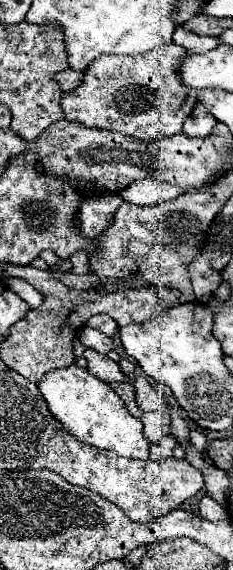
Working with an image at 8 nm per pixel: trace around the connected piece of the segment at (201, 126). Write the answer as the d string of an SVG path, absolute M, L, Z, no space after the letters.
M196 105L194 111L184 121L184 133L190 137L208 137L216 125L216 119L204 109L204 105Z

